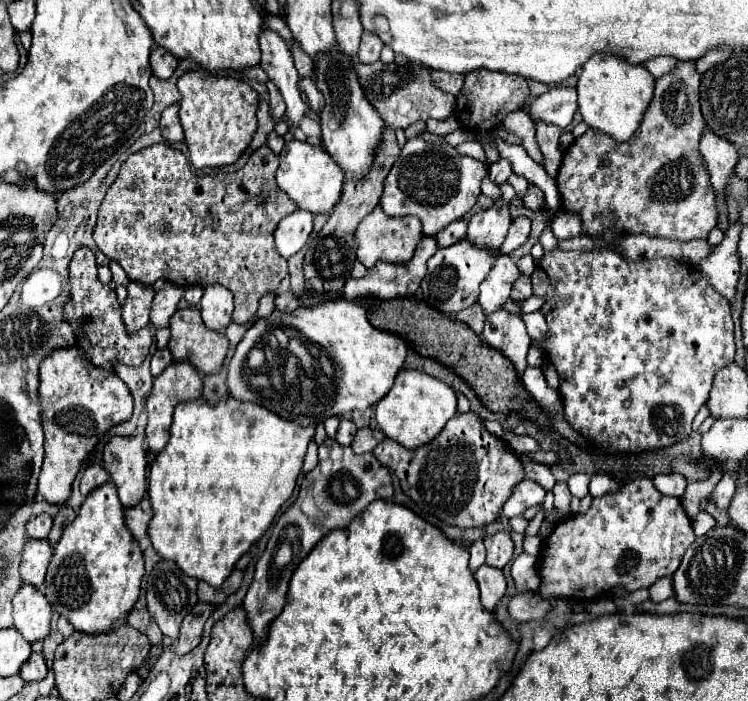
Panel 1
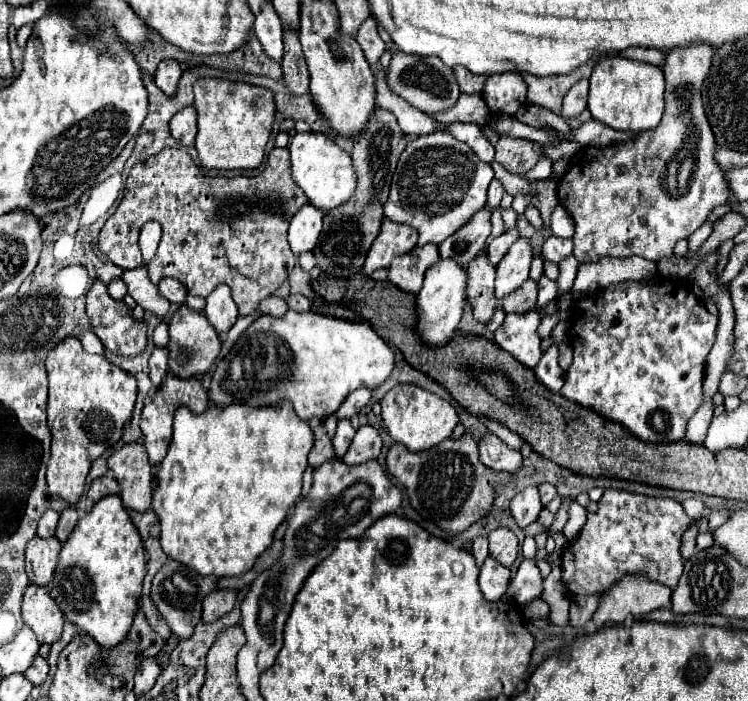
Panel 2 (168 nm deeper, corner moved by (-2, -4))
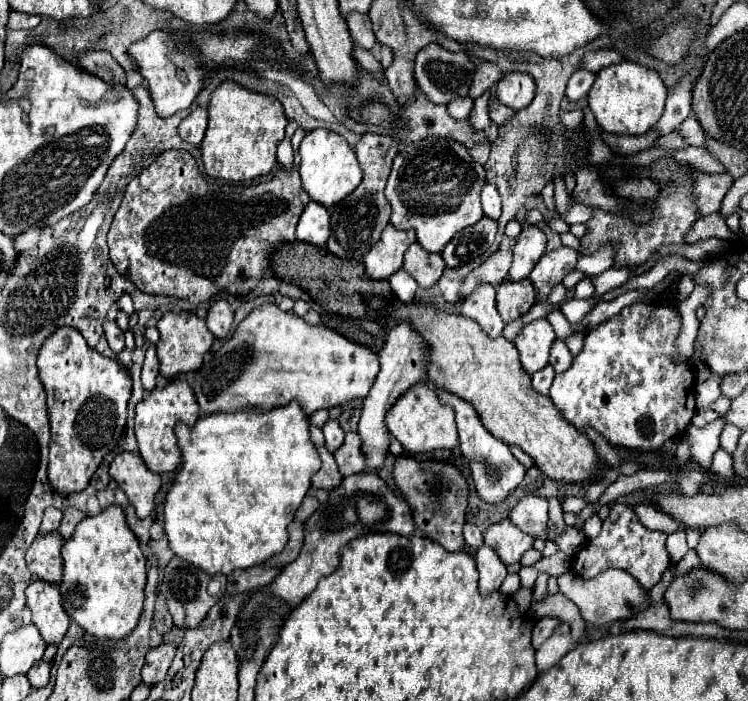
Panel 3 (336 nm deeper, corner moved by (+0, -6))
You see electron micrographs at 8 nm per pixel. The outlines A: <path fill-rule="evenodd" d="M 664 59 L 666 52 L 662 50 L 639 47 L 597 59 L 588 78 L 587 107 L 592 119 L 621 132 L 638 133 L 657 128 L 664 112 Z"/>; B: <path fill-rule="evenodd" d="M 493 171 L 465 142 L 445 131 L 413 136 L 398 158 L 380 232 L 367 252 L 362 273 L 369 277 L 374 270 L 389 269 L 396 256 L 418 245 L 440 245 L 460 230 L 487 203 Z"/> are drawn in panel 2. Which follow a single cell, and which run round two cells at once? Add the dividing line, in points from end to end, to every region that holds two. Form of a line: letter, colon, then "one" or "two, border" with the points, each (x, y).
A: two, border (619, 55), (640, 61), (661, 67)
B: two, border (384, 217), (398, 223), (410, 225), (418, 233), (418, 244)

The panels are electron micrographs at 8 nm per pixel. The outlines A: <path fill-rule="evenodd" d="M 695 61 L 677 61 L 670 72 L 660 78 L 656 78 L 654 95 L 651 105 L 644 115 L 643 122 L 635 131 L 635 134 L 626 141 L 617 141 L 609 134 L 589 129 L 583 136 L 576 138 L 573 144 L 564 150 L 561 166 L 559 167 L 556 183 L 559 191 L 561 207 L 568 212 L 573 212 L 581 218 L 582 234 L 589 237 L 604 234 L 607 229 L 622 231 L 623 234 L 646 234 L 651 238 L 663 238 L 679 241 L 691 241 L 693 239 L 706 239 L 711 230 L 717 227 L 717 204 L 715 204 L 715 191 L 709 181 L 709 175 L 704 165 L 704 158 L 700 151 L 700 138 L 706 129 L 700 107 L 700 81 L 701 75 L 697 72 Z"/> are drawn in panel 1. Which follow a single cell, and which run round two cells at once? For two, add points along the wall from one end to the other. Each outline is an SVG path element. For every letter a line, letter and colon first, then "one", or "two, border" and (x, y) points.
A: one

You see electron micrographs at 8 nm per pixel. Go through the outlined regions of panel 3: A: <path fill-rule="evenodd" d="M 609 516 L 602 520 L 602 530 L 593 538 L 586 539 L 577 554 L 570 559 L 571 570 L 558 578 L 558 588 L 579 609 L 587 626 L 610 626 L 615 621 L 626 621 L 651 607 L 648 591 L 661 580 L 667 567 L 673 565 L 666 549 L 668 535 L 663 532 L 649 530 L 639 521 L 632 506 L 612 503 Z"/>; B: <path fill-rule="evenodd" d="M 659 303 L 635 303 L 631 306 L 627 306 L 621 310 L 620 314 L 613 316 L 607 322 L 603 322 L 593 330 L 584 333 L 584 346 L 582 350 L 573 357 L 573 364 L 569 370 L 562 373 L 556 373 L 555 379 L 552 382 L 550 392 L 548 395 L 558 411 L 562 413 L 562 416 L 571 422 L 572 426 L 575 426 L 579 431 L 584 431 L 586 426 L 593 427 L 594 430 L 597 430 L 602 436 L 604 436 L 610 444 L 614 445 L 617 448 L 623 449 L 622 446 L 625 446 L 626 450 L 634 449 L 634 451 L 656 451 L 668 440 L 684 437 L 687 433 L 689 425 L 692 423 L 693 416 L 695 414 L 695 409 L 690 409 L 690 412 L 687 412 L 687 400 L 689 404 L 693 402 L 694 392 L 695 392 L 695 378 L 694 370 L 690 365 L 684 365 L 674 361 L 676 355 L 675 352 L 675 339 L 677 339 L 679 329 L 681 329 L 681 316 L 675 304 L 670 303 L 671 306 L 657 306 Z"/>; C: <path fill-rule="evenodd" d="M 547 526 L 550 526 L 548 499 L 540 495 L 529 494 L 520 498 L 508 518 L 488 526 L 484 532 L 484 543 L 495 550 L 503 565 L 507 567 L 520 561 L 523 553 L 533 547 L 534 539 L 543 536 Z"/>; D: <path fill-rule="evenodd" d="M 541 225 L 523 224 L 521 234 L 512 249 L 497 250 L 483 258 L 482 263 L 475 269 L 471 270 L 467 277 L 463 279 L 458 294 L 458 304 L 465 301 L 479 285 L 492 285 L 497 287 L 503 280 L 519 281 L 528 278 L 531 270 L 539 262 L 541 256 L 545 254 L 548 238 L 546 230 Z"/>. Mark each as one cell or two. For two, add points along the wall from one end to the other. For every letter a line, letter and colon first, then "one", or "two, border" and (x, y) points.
A: two, border (570, 571), (574, 571), (581, 577), (590, 578), (604, 569), (622, 569), (647, 591)
B: one
C: two, border (508, 516), (517, 527), (533, 539)
D: two, border (512, 249), (511, 263), (506, 279)

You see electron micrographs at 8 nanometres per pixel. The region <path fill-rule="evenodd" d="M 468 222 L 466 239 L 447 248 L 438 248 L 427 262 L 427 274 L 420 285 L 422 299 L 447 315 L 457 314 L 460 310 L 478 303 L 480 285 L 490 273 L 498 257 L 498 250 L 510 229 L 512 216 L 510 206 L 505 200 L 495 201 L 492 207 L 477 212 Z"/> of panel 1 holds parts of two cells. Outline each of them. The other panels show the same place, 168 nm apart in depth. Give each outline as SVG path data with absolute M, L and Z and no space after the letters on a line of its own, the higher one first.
M499 199L492 207L477 212L470 220L466 239L470 239L476 247L498 252L512 221L508 202Z
M463 239L462 242L457 242L447 248L438 248L427 262L427 274L421 281L420 296L432 308L437 308L452 316L460 310L476 305L480 285L492 270L496 257L498 257L498 252L476 247L470 239Z

